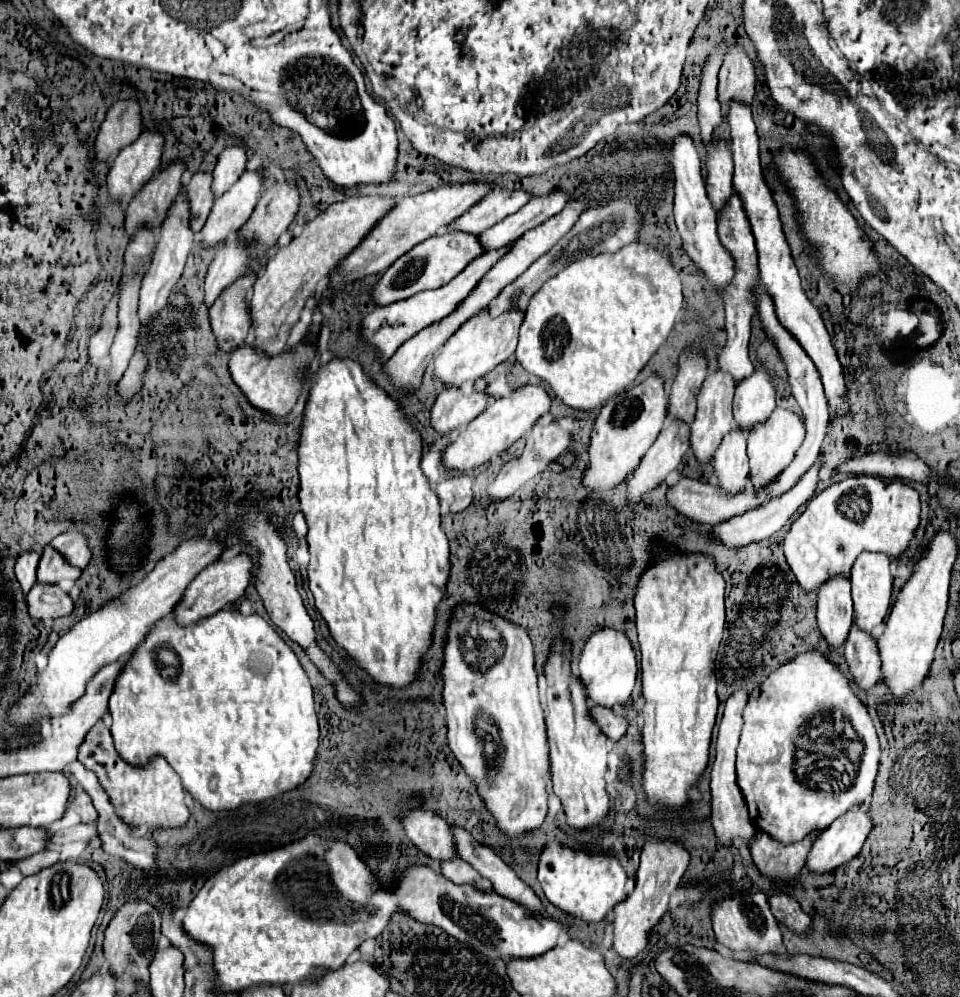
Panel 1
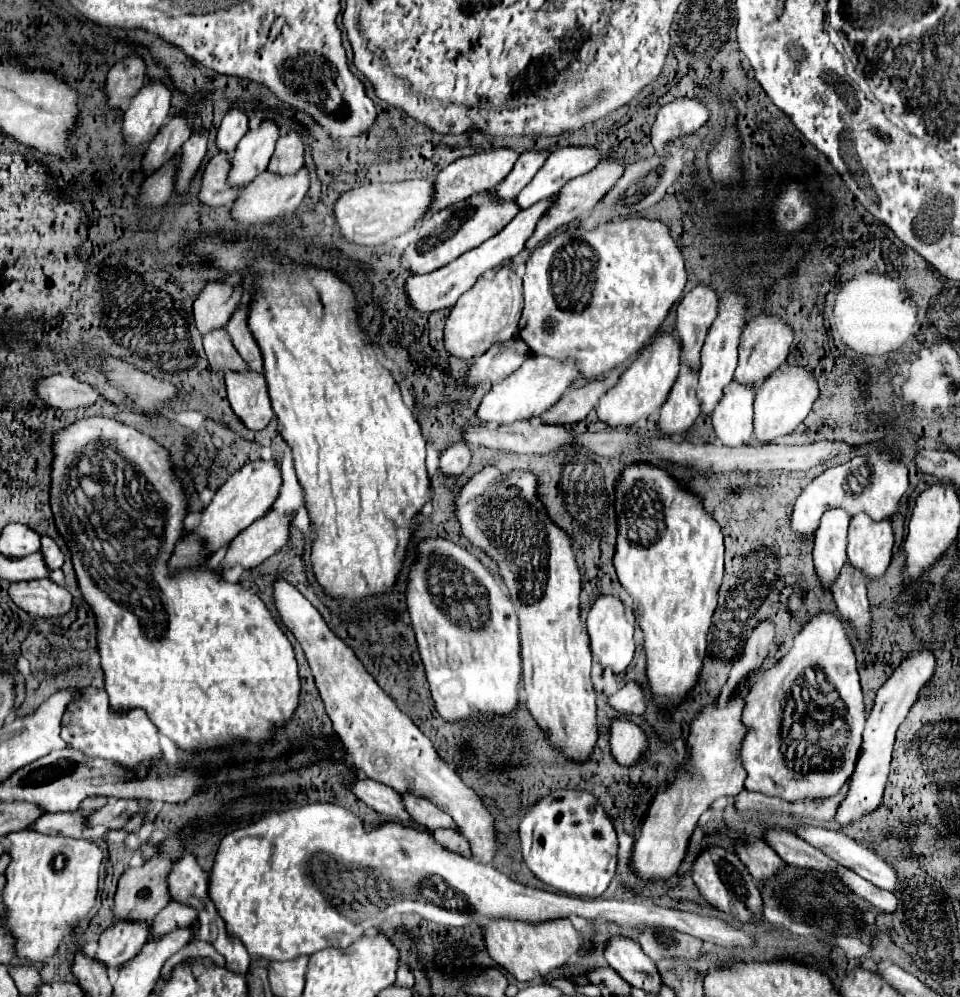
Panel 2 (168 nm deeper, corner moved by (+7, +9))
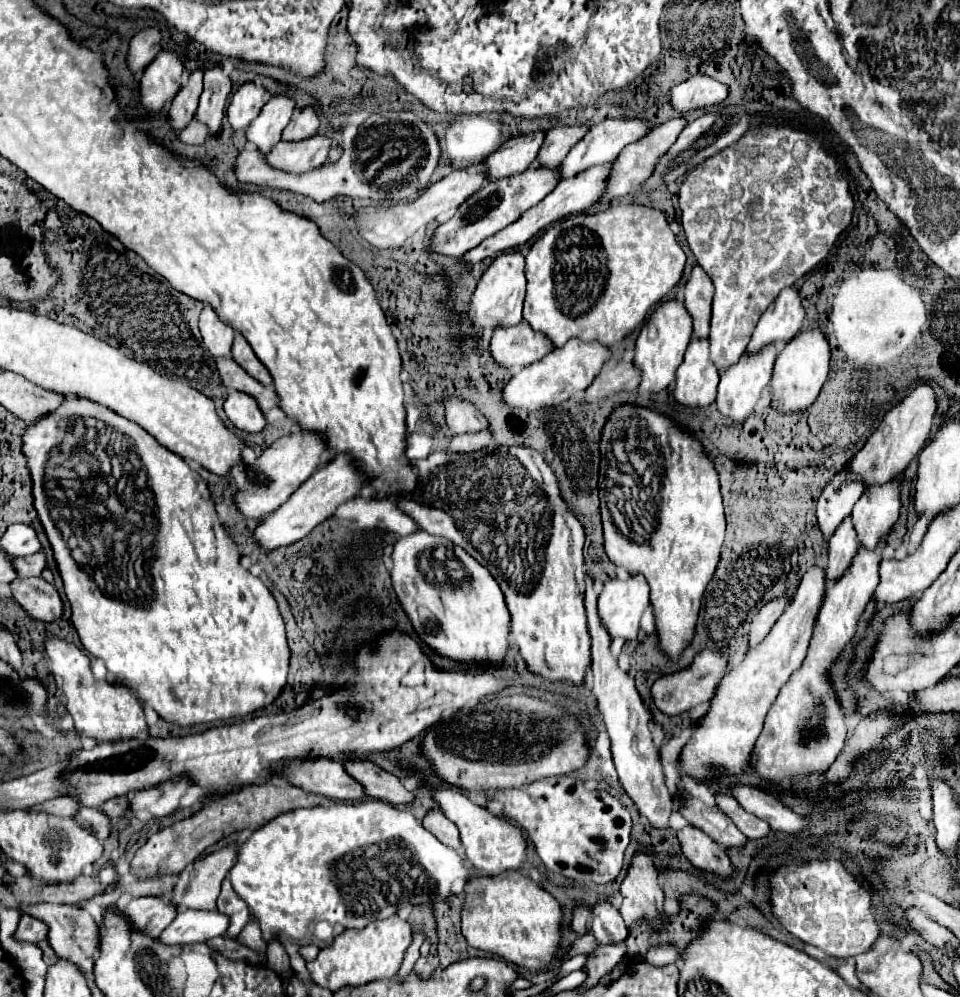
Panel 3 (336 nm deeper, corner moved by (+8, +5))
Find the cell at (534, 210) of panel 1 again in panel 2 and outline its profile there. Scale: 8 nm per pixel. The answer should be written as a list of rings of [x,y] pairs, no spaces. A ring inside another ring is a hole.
[[[567,146],[553,152],[543,168],[535,174],[531,184],[527,184],[515,198],[515,204],[519,206],[519,210],[525,210],[539,200],[555,196],[563,188],[563,184],[587,174],[597,166],[599,160],[601,154],[595,148]]]

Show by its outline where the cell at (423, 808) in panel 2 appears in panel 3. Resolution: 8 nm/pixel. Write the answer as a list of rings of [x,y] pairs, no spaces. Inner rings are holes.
[[[346,760],[344,770],[350,778],[354,778],[354,780],[358,780],[358,784],[362,784],[366,796],[370,796],[370,798],[386,800],[394,806],[396,804],[408,804],[414,800],[414,794],[408,792],[394,774],[382,770],[374,762]]]

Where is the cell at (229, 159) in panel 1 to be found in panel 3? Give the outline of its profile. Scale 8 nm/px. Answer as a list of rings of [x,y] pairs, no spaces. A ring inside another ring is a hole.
[[[244,84],[232,96],[228,106],[228,120],[234,130],[244,130],[262,110],[264,106],[264,88],[256,84]]]

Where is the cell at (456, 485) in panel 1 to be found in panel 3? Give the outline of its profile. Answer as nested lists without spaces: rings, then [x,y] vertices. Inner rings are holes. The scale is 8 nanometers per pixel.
[[[490,428],[480,430],[480,432],[464,432],[464,434],[454,436],[454,440],[450,442],[450,450],[452,452],[474,452],[478,448],[484,448],[492,440],[494,438],[492,438]]]

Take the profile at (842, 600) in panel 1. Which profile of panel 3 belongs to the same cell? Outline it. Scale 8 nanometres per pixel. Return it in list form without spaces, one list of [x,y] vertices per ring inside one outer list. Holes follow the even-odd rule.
[[[844,466],[830,478],[830,482],[824,486],[818,498],[818,524],[826,540],[830,540],[838,524],[852,512],[862,492],[864,492],[862,476],[852,474],[848,466]]]

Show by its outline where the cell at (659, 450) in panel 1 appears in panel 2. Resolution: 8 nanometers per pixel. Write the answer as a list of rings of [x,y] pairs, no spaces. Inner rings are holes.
[[[683,368],[657,418],[657,430],[663,436],[677,436],[693,426],[699,416],[699,398],[695,388],[697,372]]]

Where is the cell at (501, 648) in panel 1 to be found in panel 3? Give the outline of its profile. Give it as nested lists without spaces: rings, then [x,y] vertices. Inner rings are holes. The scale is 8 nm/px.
[[[416,530],[402,536],[392,552],[392,586],[416,634],[440,656],[456,662],[500,664],[508,650],[510,612],[494,576],[464,548]]]

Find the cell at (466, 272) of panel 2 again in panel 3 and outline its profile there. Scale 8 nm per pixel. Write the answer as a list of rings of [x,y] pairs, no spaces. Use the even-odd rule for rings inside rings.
[[[610,162],[610,164],[600,164],[600,166],[594,166],[594,168],[588,168],[586,172],[580,172],[578,176],[572,176],[572,178],[562,180],[544,200],[540,200],[536,206],[528,208],[516,222],[512,222],[512,224],[508,224],[506,228],[502,228],[502,232],[496,232],[494,236],[486,238],[482,244],[478,244],[478,248],[472,248],[470,252],[466,252],[464,260],[472,266],[472,264],[478,264],[478,262],[482,262],[484,258],[496,254],[496,252],[502,252],[502,250],[506,250],[506,248],[514,248],[514,246],[526,244],[538,230],[544,230],[544,228],[550,226],[552,222],[564,220],[564,218],[568,218],[570,214],[584,212],[586,208],[598,204],[600,198],[602,198],[602,194],[604,194],[606,182],[608,182],[608,178],[610,178],[612,166],[614,166],[614,162]]]

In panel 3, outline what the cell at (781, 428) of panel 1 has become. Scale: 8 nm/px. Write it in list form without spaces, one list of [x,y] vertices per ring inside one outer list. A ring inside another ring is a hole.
[[[816,326],[808,330],[800,330],[776,358],[774,364],[774,376],[772,376],[772,406],[780,408],[784,412],[794,412],[808,408],[820,394],[822,384],[828,376],[828,364],[830,364],[830,344],[826,334]]]

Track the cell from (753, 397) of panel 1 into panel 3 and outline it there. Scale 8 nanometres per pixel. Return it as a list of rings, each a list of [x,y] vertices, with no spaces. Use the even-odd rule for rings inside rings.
[[[788,286],[760,316],[758,326],[748,344],[748,352],[756,352],[770,342],[778,346],[786,344],[794,336],[794,332],[802,330],[802,324],[804,324],[804,306],[800,288]]]

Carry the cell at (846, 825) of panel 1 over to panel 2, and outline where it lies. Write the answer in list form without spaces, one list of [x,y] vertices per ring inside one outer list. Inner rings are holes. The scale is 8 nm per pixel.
[[[931,650],[913,652],[907,660],[903,660],[903,664],[893,672],[893,676],[877,692],[875,706],[873,706],[873,710],[867,718],[867,724],[865,724],[863,746],[861,746],[861,752],[859,752],[857,768],[851,776],[851,780],[849,780],[847,796],[839,804],[837,814],[833,818],[841,826],[851,824],[851,822],[859,820],[861,816],[871,814],[881,804],[883,790],[885,790],[885,784],[887,784],[887,774],[889,774],[889,762],[891,762],[891,750],[893,750],[893,742],[895,742],[895,730],[905,720],[911,704],[915,702],[915,696],[917,696],[919,688],[931,678],[933,668],[935,668],[935,658],[931,656]]]

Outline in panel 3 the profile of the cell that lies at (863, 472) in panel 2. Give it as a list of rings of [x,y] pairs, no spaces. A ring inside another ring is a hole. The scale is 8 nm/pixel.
[[[918,384],[912,392],[908,392],[896,406],[892,406],[876,432],[868,438],[864,448],[850,460],[850,470],[860,472],[864,476],[866,486],[886,484],[894,474],[904,472],[912,458],[924,448],[924,442],[932,428],[932,418],[936,414],[936,394],[928,384]]]

